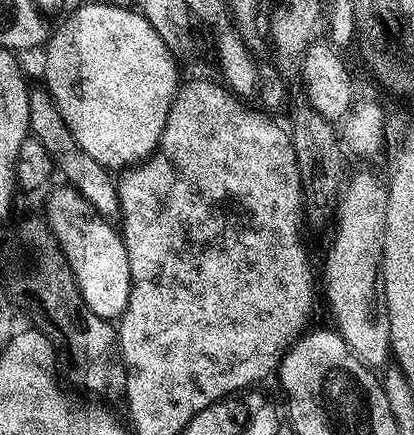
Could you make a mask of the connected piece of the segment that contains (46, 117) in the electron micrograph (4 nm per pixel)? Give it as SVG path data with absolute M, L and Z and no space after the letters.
M32 86L29 91L31 98L30 134L38 143L45 145L45 149L51 156L52 164L57 168L57 171L60 171L67 178L64 180L70 186L81 193L81 197L85 197L85 201L89 201L89 205L93 205L93 209L98 215L104 217L116 216L119 208L119 193L112 172L108 168L102 167L97 161L93 161L93 157L89 157L89 153L85 153L79 148L73 133L69 133L69 125L65 125L53 97L42 86L34 87Z

